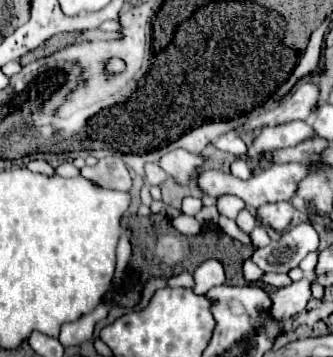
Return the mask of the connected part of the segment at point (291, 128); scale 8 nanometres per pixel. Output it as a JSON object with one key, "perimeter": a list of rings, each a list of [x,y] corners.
{"perimeter":[[[288,121],[288,123],[280,123],[280,125],[272,125],[272,127],[270,125],[262,127],[260,135],[254,139],[252,147],[248,149],[250,171],[256,169],[256,165],[258,165],[256,161],[264,153],[270,153],[274,149],[282,149],[282,147],[298,145],[312,135],[314,135],[314,129],[306,121]]]}

